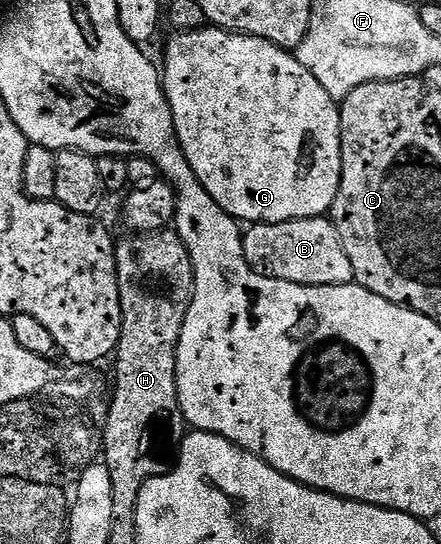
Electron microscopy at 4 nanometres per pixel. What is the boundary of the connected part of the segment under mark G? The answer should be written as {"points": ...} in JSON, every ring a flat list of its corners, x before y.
{"points":[[203,26,190,32,173,31,166,42,164,64,161,67,161,83,174,118,175,136,179,148,190,165,190,170,202,183,204,192,208,192,220,209,226,210,231,217,244,224,285,224,291,220,305,220,315,216,327,217,332,210,332,203,338,194,340,175,342,174,342,138,340,137,341,105,333,100,326,90,322,90,318,78,306,70,289,50,274,46,262,38,228,32,215,26]]}

